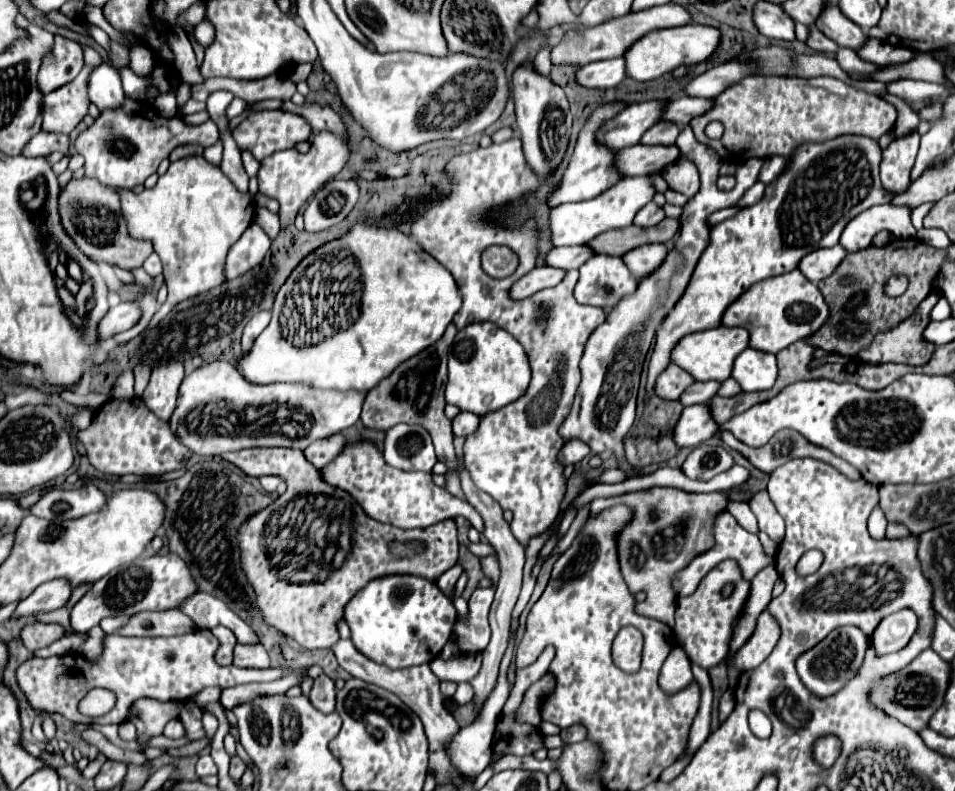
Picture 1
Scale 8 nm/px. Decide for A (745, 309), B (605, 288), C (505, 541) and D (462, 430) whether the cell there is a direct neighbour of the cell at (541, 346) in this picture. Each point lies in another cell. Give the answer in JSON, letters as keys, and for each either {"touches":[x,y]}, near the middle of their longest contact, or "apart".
{"A":"apart","B":{"touches":[580,302]},"C":{"touches":[481,489]},"D":{"touches":[474,431]}}

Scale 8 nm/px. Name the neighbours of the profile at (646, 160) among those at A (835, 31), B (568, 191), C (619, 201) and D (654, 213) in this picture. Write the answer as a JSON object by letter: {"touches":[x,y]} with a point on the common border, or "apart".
{"A":"apart","B":{"touches":[617,167]},"C":{"touches":[638,175]},"D":"apart"}

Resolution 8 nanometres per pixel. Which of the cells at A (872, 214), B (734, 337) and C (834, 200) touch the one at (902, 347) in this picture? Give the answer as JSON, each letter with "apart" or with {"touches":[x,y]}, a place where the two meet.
{"A":"apart","B":"apart","C":"apart"}

